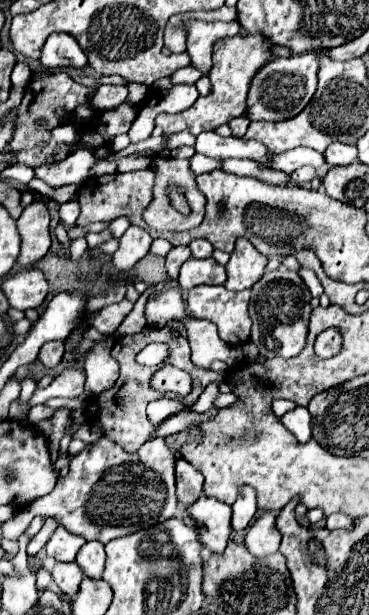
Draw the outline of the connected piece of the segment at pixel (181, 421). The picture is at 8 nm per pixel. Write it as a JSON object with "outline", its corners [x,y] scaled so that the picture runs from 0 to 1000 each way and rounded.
{"outline":[[[569,663],[569,667],[564,667],[564,670],[553,670],[553,673],[537,673],[526,668],[488,670],[485,673],[458,680],[439,693],[434,693],[434,696],[423,696],[423,699],[412,702],[412,709],[407,709],[407,712],[444,712],[474,706],[477,702],[507,699],[520,693],[542,693],[553,676],[564,680],[564,673],[575,676],[575,673],[585,673],[585,670],[591,670],[591,663]]]}

